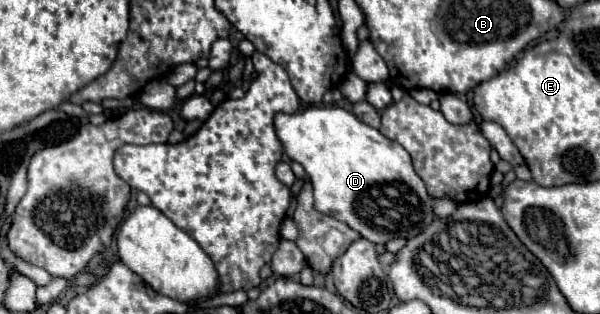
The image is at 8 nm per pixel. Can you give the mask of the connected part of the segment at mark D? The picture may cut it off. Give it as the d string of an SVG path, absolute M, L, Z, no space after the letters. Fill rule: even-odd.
M322 106L306 108L296 114L278 114L276 130L286 154L294 162L300 162L304 166L314 186L314 208L322 214L330 214L336 220L346 222L362 238L374 244L386 244L394 238L408 240L416 234L422 234L436 218L436 200L428 194L422 178L416 174L410 154L398 142L392 142L390 138L380 134L380 130L360 122L352 112L346 112L338 106Z

